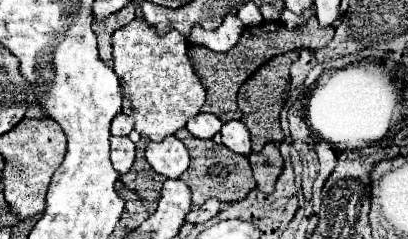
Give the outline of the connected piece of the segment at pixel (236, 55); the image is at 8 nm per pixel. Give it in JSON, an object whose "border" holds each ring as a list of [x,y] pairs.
{"border":[[[310,16],[304,26],[298,28],[286,28],[280,20],[276,22],[262,22],[258,26],[244,28],[240,42],[226,54],[212,52],[204,46],[190,46],[188,48],[188,58],[192,60],[194,72],[200,78],[202,86],[206,88],[206,104],[202,106],[202,112],[210,112],[220,122],[230,122],[230,120],[240,120],[242,114],[236,104],[236,94],[238,88],[244,84],[246,78],[250,78],[262,64],[266,64],[270,58],[296,50],[296,48],[324,48],[330,40],[334,38],[334,28],[322,28],[316,20],[316,16]]]}

